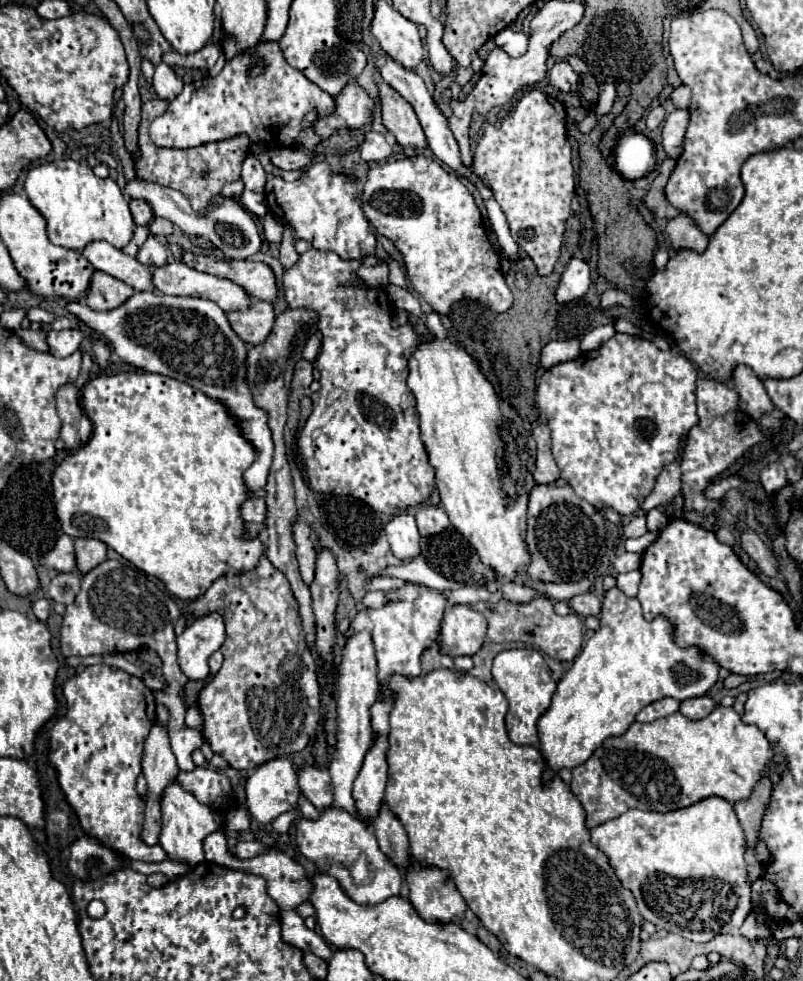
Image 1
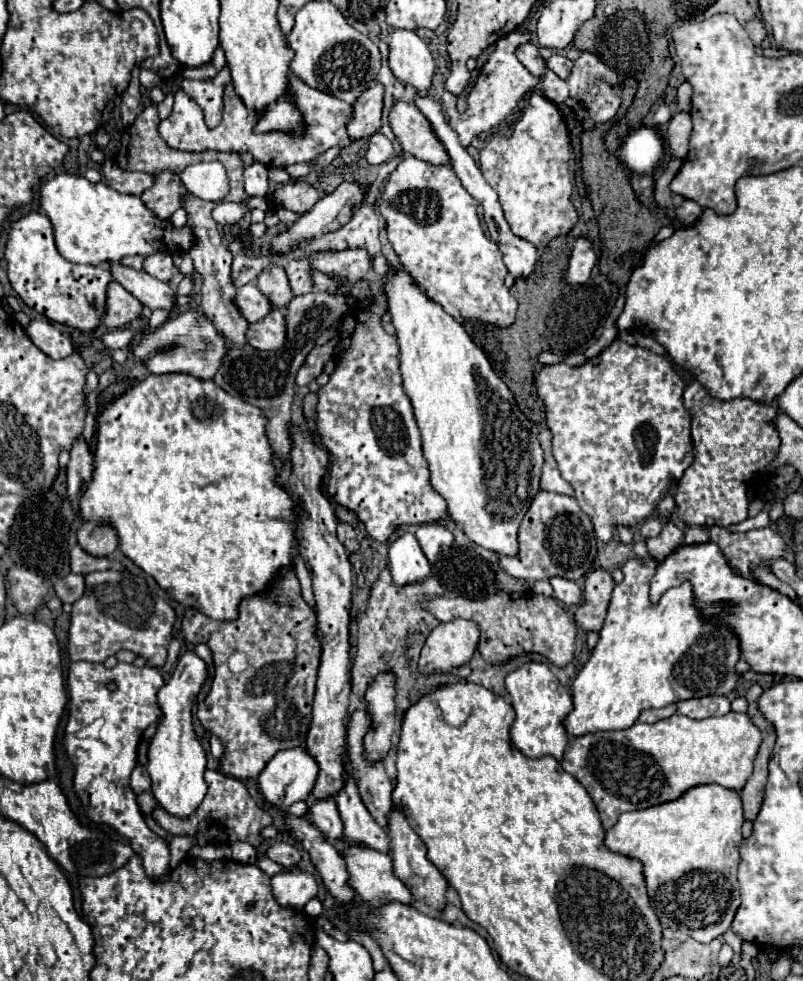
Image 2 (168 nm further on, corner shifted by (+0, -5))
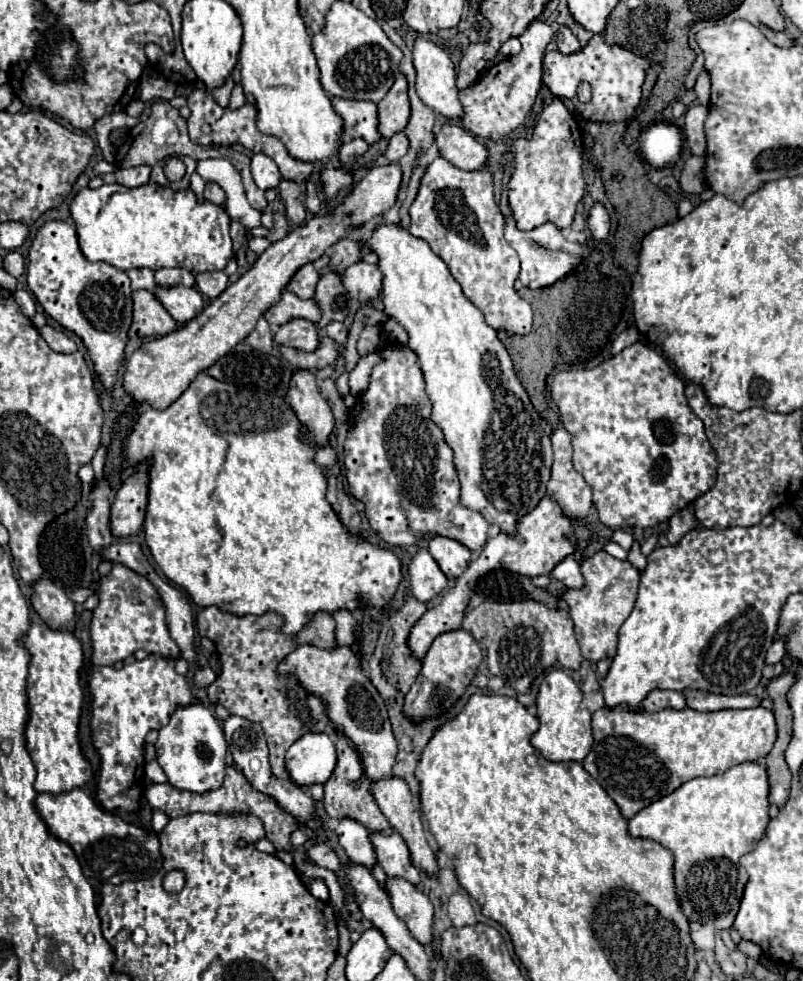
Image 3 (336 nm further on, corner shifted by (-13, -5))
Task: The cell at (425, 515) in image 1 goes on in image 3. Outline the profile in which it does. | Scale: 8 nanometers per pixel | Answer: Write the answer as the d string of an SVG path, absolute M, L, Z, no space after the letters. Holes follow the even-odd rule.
M433 536L429 540L429 552L447 578L461 576L471 562L471 550L461 542L445 536Z

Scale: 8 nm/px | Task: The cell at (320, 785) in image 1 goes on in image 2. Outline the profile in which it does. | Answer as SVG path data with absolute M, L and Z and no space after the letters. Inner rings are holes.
M332 798L312 802L312 806L310 806L310 816L312 816L314 826L316 826L322 834L326 834L328 838L332 838L332 840L342 840L342 838L344 838L344 824L342 824L342 820L340 820L336 802L334 802Z

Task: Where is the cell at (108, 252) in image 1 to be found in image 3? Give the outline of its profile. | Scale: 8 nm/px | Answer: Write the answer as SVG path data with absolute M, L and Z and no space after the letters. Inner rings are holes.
M155 286L153 294L171 314L171 318L181 324L193 320L205 306L203 296L195 288L187 286Z

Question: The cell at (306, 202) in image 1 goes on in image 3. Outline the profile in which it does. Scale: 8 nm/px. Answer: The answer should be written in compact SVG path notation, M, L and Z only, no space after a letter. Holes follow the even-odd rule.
M359 260L353 266L349 266L341 274L341 278L343 278L343 286L349 292L349 296L359 302L371 302L381 292L383 274L377 264L367 264Z

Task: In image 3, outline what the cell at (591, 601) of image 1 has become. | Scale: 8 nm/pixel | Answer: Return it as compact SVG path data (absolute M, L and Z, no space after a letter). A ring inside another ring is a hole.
M565 558L563 562L559 562L551 576L559 582L563 582L567 588L571 590L579 590L581 586L585 586L585 580L583 580L583 574L581 574L581 564L573 558Z

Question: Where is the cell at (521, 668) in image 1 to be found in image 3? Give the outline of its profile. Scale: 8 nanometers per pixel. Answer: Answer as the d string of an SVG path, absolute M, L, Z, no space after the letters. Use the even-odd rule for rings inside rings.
M553 668L545 674L537 692L539 730L531 736L531 746L537 748L547 760L583 762L583 758L589 754L593 744L591 712L583 708L581 702L583 702L583 692L567 672L563 672L561 668Z

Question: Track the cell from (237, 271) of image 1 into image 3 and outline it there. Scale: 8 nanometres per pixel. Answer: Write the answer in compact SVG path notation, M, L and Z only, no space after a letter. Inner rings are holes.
M305 264L305 266L301 266L295 272L295 276L291 278L291 282L287 284L287 290L293 292L293 294L297 294L299 298L309 300L313 296L313 292L315 292L315 286L317 286L319 278L321 278L321 274L313 268L313 264Z

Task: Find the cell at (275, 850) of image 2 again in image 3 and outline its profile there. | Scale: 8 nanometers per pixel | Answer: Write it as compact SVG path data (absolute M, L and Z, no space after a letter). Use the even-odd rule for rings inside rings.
M323 842L311 846L311 848L307 850L307 856L309 856L309 860L315 862L317 866L323 866L323 868L333 870L333 872L341 870L341 858L337 856L337 852L335 852L331 846L327 846L327 844L323 844Z

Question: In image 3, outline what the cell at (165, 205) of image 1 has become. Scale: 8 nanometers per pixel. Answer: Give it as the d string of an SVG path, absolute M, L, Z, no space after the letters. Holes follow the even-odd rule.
M135 166L135 168L129 168L129 170L123 170L119 168L115 172L115 178L119 184L123 186L129 186L129 188L137 188L137 186L143 186L149 182L151 178L151 168L149 166Z

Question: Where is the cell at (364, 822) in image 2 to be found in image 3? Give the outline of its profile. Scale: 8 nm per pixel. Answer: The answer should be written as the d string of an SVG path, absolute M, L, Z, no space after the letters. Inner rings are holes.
M369 832L371 844L375 848L377 864L385 870L387 876L401 876L409 882L417 884L421 872L411 864L409 848L401 834L381 834L381 832Z

